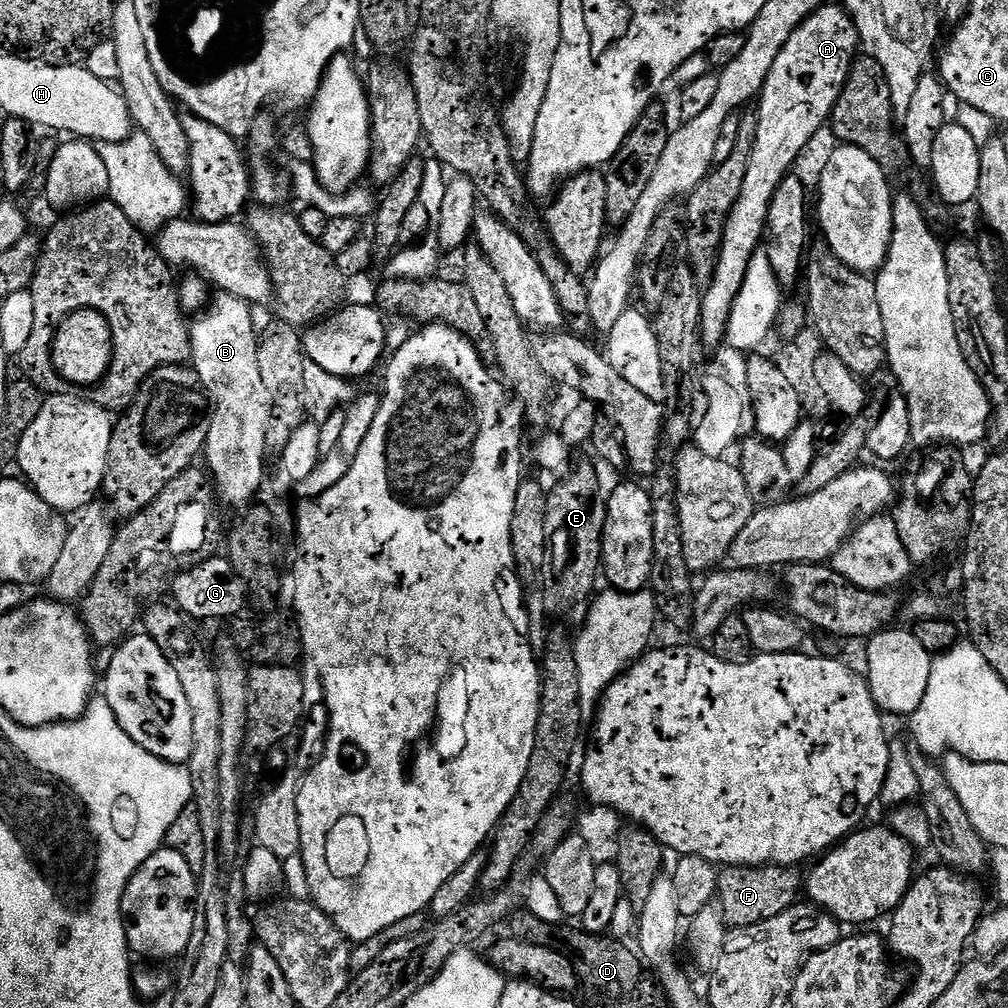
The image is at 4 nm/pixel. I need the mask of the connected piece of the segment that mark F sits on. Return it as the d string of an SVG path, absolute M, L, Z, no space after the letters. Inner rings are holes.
M728 866L716 881L718 907L729 929L745 928L766 922L797 903L802 896L802 876L792 866Z

